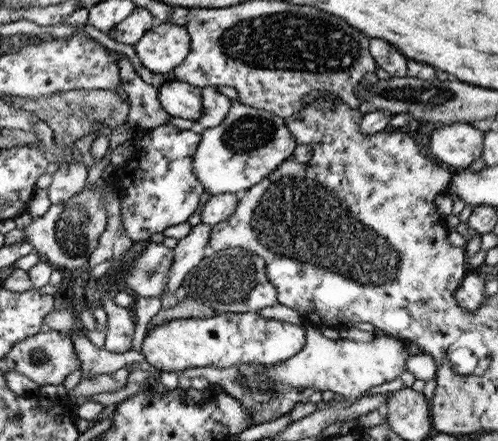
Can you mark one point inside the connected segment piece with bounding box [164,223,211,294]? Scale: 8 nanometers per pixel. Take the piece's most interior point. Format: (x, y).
(188, 251)

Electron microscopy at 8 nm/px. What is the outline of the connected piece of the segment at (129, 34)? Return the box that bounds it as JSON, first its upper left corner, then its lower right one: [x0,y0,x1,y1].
[107,7,153,45]

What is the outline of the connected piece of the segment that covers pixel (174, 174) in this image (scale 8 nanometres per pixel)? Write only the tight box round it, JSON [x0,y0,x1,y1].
[112,123,203,241]

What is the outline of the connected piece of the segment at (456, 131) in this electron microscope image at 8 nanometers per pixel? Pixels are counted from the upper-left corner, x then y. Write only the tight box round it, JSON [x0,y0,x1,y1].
[428,123,482,168]

